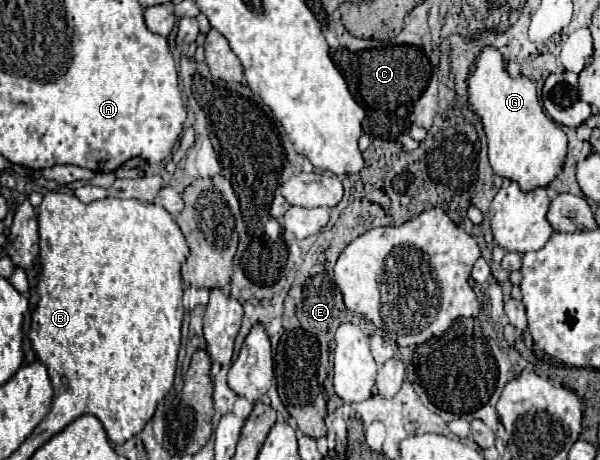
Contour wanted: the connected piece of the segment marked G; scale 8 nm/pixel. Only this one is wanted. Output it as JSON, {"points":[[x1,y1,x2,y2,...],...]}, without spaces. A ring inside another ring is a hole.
{"points":[[484,48,476,70,468,78,470,106,482,116,488,138,488,158,492,170,516,182,520,190,546,188,556,178,566,160,566,134,546,116,530,78,510,78,504,60,496,48]]}

